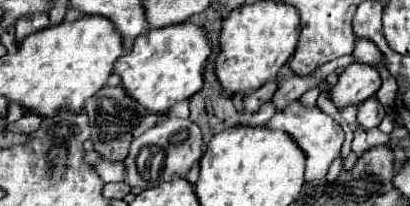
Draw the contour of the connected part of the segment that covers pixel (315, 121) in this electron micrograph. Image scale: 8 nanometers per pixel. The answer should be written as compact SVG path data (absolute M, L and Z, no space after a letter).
M298 100L292 102L290 106L286 106L286 110L276 112L264 126L268 130L288 132L290 138L298 144L298 148L306 154L306 182L322 180L326 176L326 170L330 168L332 160L340 154L340 148L344 142L342 128L330 116L326 116L318 106L308 108L308 106L302 106Z

